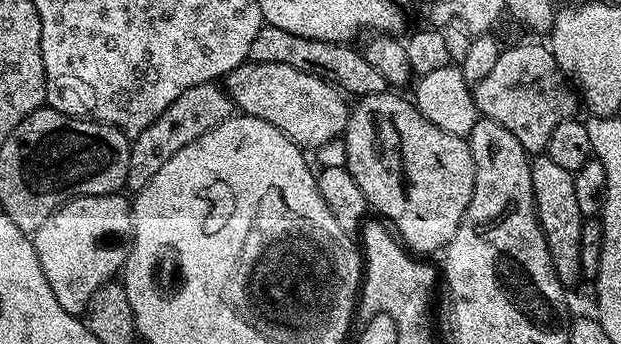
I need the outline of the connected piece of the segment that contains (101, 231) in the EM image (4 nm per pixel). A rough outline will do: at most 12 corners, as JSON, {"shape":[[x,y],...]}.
{"shape":[[73,197],[32,234],[60,307],[85,314],[121,274],[134,215]]}

